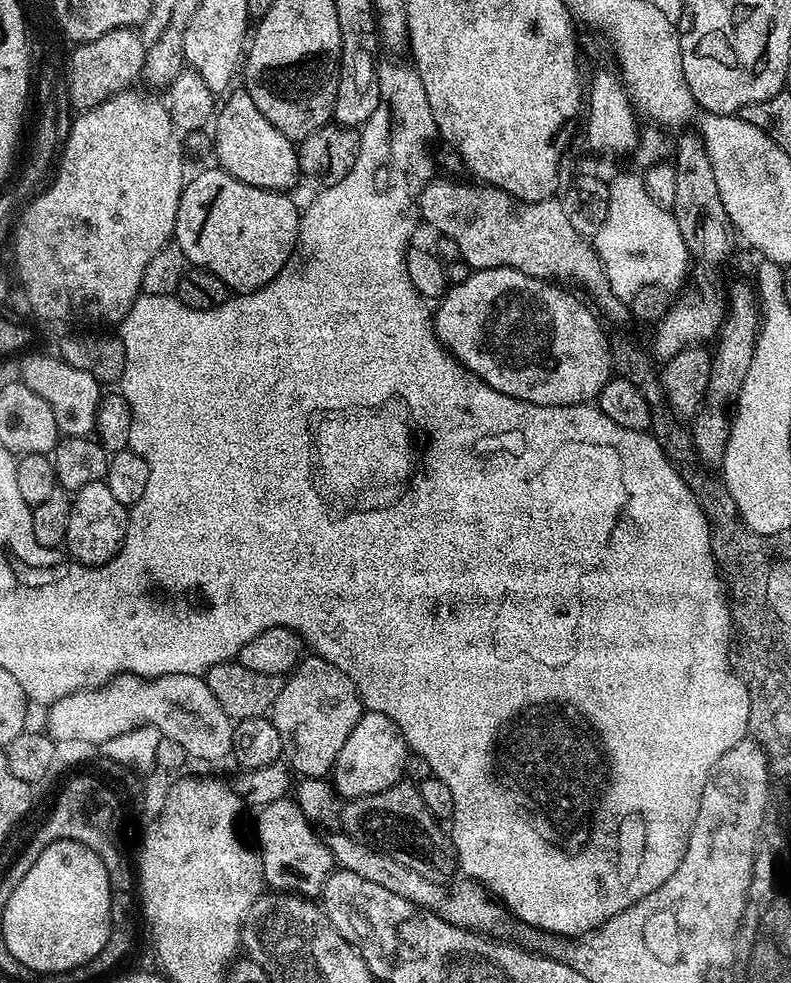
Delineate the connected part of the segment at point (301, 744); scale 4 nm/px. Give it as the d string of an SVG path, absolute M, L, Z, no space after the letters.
M308 654L285 679L278 698L274 698L272 703L270 719L274 722L274 730L278 730L278 738L282 738L283 759L293 773L301 777L327 777L336 766L336 759L346 738L350 738L350 730L358 726L365 711L354 682L342 670L338 670L338 666L323 660L320 656Z

